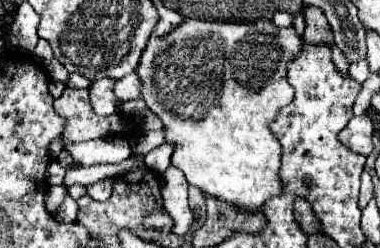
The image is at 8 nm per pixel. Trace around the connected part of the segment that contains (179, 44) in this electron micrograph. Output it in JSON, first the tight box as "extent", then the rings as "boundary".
{"extent":[137,20,299,212],"boundary":[[[185,20],[163,38],[149,38],[141,66],[137,66],[143,82],[143,100],[163,120],[167,128],[165,142],[175,144],[171,164],[185,174],[191,186],[243,212],[261,212],[269,198],[281,194],[281,146],[271,134],[269,122],[277,118],[281,108],[293,102],[293,88],[289,82],[283,82],[283,74],[295,54],[299,54],[295,28],[281,30],[271,20],[251,24]]]}

